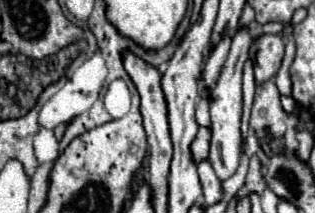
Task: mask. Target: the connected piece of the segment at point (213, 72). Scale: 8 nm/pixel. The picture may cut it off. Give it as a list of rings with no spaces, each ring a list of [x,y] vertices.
[[[223,35],[223,37],[221,37],[221,43],[217,43],[217,45],[211,49],[211,53],[209,53],[207,61],[205,61],[201,79],[203,79],[205,89],[209,89],[209,91],[215,87],[215,83],[217,83],[217,79],[219,79],[221,67],[223,67],[225,59],[227,59],[227,53],[229,53],[229,45],[231,45],[231,37],[229,37],[229,35]]]

